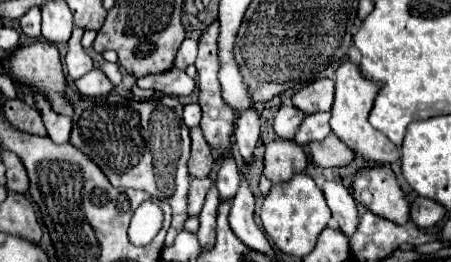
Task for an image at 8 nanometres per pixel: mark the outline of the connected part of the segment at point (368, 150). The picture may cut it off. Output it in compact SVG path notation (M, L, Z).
M345 60L337 68L337 78L335 78L335 104L333 104L333 110L331 110L331 130L349 148L355 148L357 154L361 154L369 160L375 160L379 164L391 164L391 162L397 160L397 148L393 146L393 142L389 142L389 138L385 134L377 132L367 122L367 116L373 108L373 102L375 102L375 96L377 96L379 88L381 88L381 84L365 78L355 62Z

